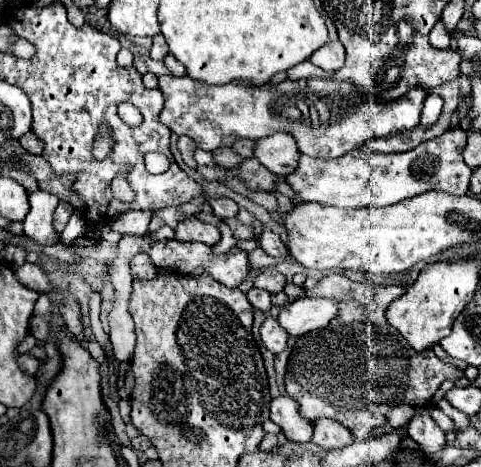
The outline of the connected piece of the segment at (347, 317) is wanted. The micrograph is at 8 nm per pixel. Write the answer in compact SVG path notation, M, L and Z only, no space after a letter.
M329 274L329 276L323 276L323 278L317 282L315 288L307 290L307 295L309 297L328 297L333 300L335 300L335 298L345 298L345 302L339 304L339 316L335 316L335 320L331 320L331 322L329 322L325 328L321 328L321 330L313 330L313 332L309 332L309 334L305 334L305 336L301 336L301 338L297 338L297 342L295 342L293 350L291 350L289 364L287 364L287 376L285 376L285 386L287 386L287 396L299 402L299 412L301 412L303 418L307 418L309 422L313 422L313 420L319 418L319 416L333 418L333 420L341 422L345 428L349 428L357 440L363 440L363 438L371 436L371 432L373 432L379 424L385 422L385 412L387 412L389 408L393 408L395 404L407 402L407 404L411 404L411 406L423 406L423 404L437 392L437 388L439 388L445 380L457 380L457 378L463 376L463 370L459 370L457 366L451 366L451 364L443 364L433 352L417 352L417 354L411 352L411 350L403 344L403 338L399 338L399 334L387 324L387 320L385 320L385 310L387 310L389 302L393 302L393 300L399 298L401 294L403 294L403 288L401 288L401 286L361 284L361 282L349 280L345 274Z

